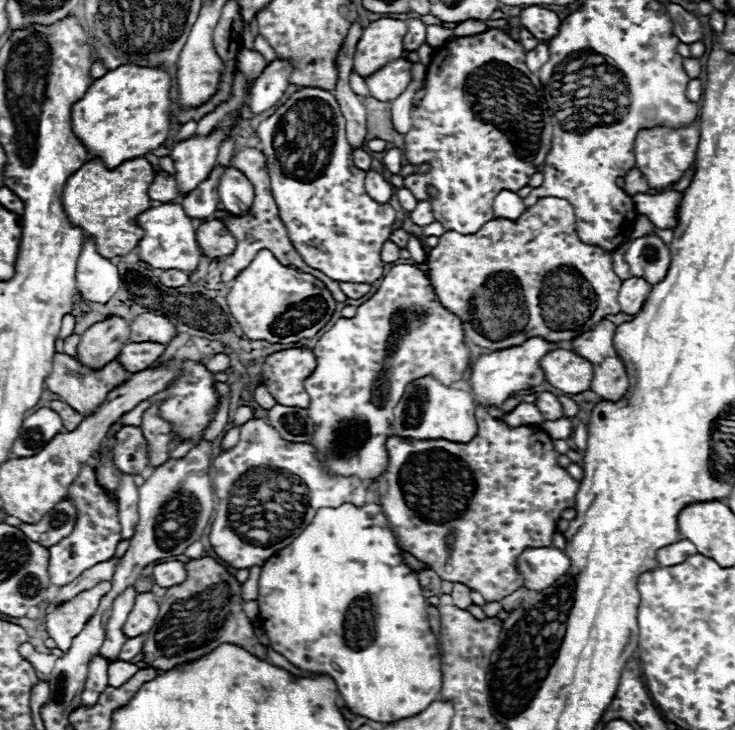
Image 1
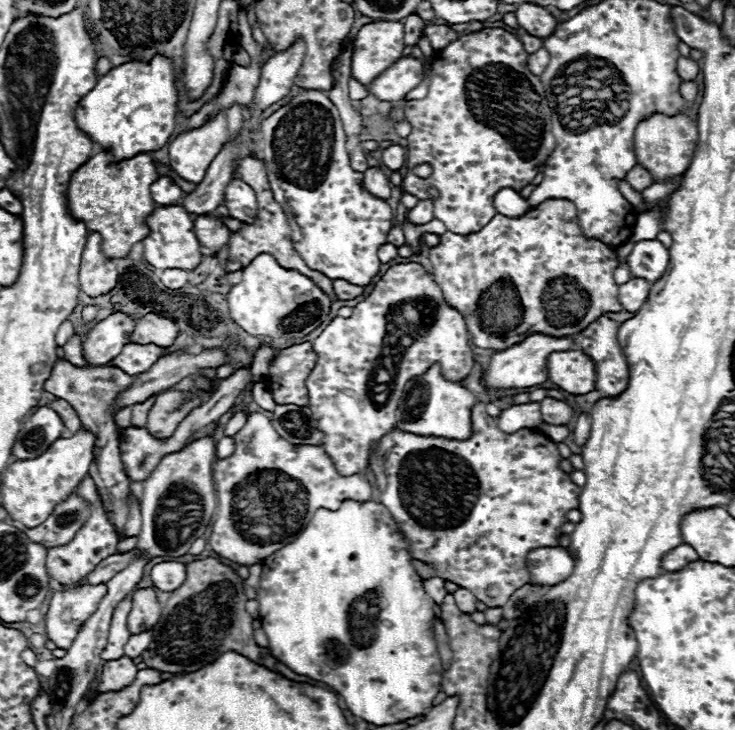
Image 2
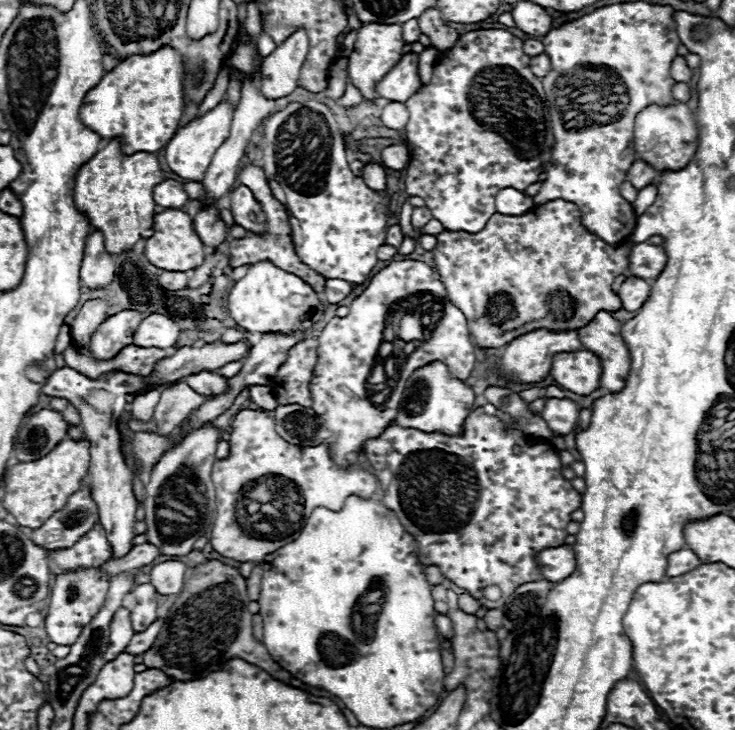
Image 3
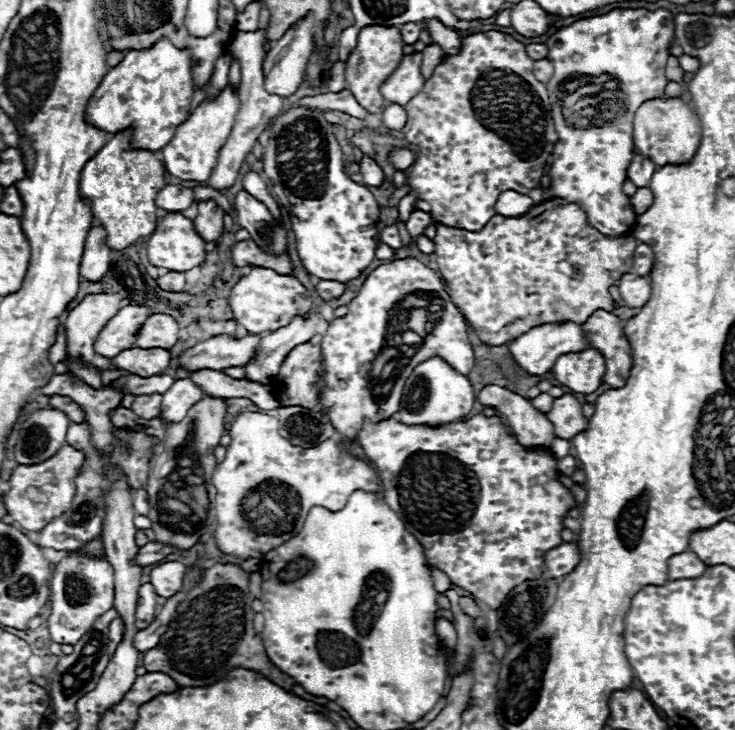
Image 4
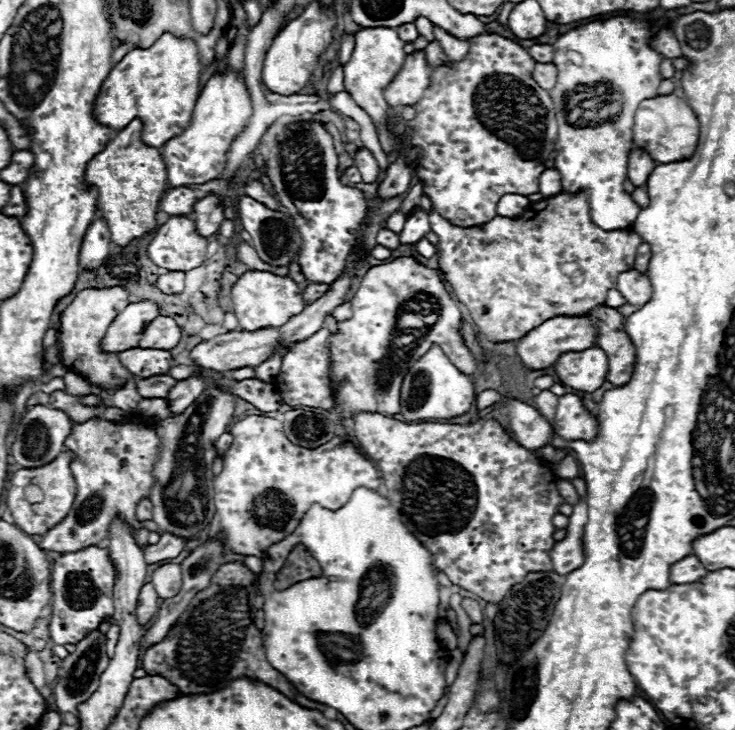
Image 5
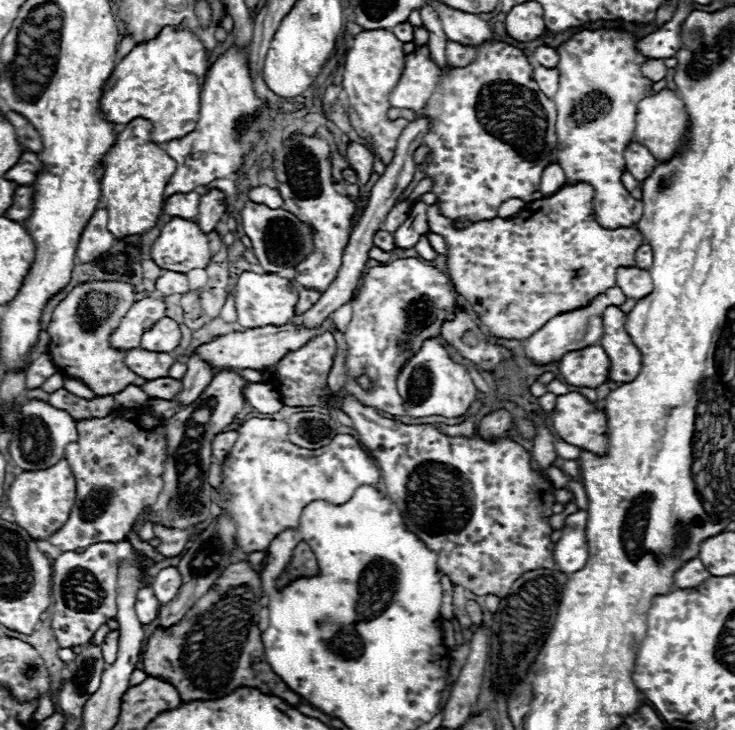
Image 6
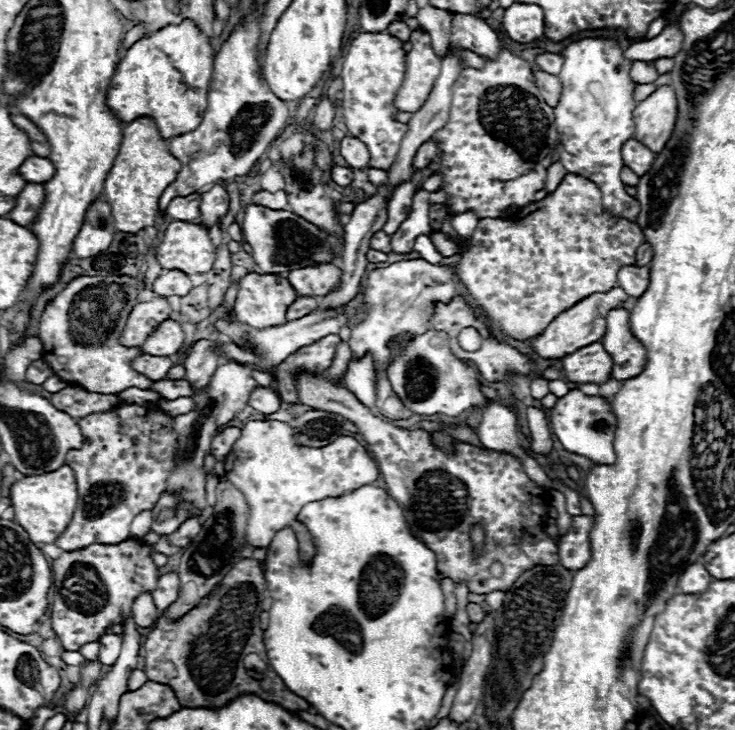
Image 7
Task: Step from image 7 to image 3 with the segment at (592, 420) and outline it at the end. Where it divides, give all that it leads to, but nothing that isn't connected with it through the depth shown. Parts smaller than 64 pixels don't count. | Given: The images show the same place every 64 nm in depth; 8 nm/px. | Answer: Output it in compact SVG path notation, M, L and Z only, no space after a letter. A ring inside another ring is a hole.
M550 398L542 410L542 418L560 436L572 434L580 428L578 416L580 416L580 408L570 398Z

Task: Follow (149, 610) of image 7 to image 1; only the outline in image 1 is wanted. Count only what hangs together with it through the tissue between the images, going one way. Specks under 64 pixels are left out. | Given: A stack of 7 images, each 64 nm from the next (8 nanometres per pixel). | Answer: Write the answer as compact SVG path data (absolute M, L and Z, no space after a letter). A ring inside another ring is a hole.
M140 592L136 596L134 608L128 614L128 620L124 624L124 634L128 638L132 638L132 636L138 636L138 634L150 632L154 622L156 622L158 612L160 612L158 598L152 592Z

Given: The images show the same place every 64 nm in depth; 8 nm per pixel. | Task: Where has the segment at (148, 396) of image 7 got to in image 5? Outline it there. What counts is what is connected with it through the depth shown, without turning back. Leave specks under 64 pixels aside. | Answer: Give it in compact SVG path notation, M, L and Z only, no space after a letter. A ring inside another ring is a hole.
M128 380L126 386L120 388L120 390L116 390L116 392L112 394L112 398L110 398L110 402L112 402L116 408L124 410L124 412L134 410L134 408L138 406L140 400L142 400L142 396L138 394L138 390L136 390L136 382L134 382L134 380Z

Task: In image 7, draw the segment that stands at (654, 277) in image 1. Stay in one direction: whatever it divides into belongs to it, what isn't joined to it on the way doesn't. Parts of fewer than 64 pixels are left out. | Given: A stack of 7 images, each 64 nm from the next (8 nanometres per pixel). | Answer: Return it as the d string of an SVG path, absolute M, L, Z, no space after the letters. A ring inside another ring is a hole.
M648 242L640 244L638 246L638 252L636 252L636 266L648 266L650 260L652 260L654 252L652 252L652 246Z

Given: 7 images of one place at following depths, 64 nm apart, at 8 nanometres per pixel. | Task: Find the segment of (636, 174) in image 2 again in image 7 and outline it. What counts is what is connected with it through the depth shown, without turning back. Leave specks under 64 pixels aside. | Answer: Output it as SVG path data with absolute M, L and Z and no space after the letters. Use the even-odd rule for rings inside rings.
M630 138L624 148L622 148L622 160L628 168L632 168L638 176L642 176L644 172L648 172L648 168L652 166L656 154L650 152L646 146L642 146L638 140Z

